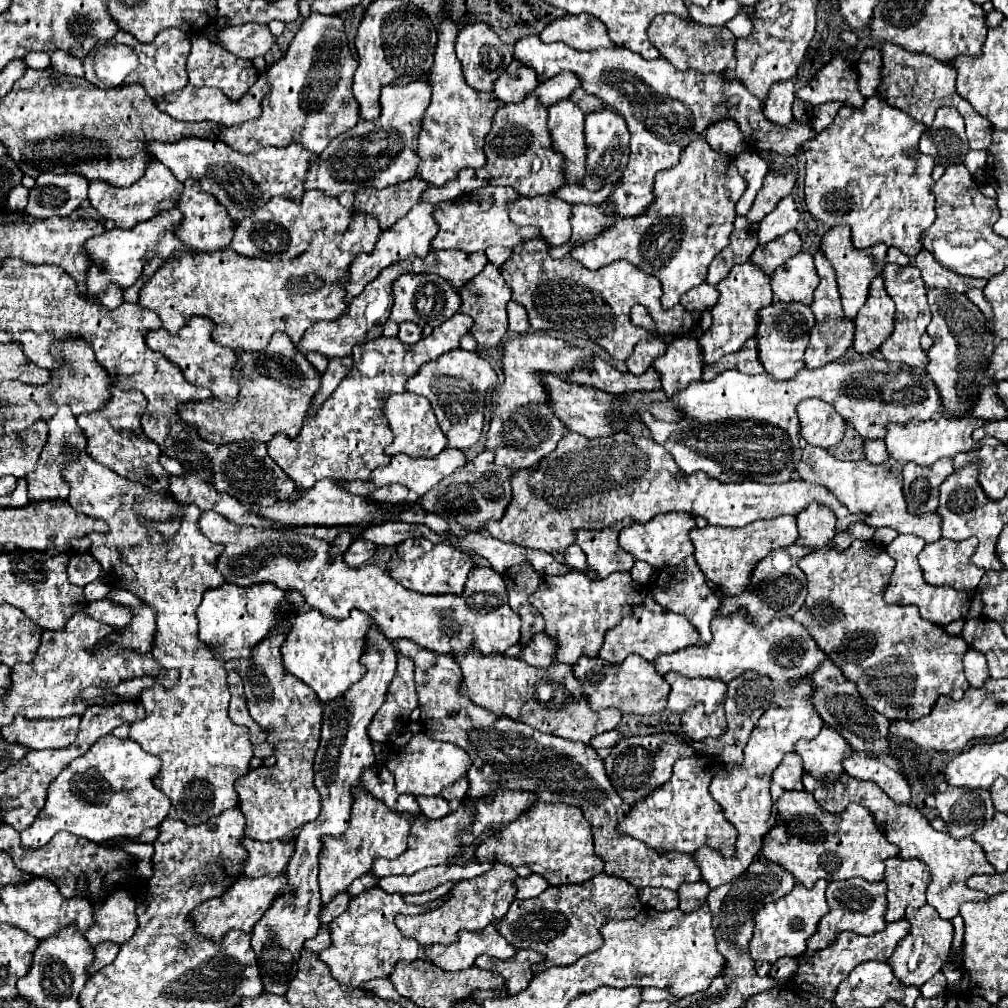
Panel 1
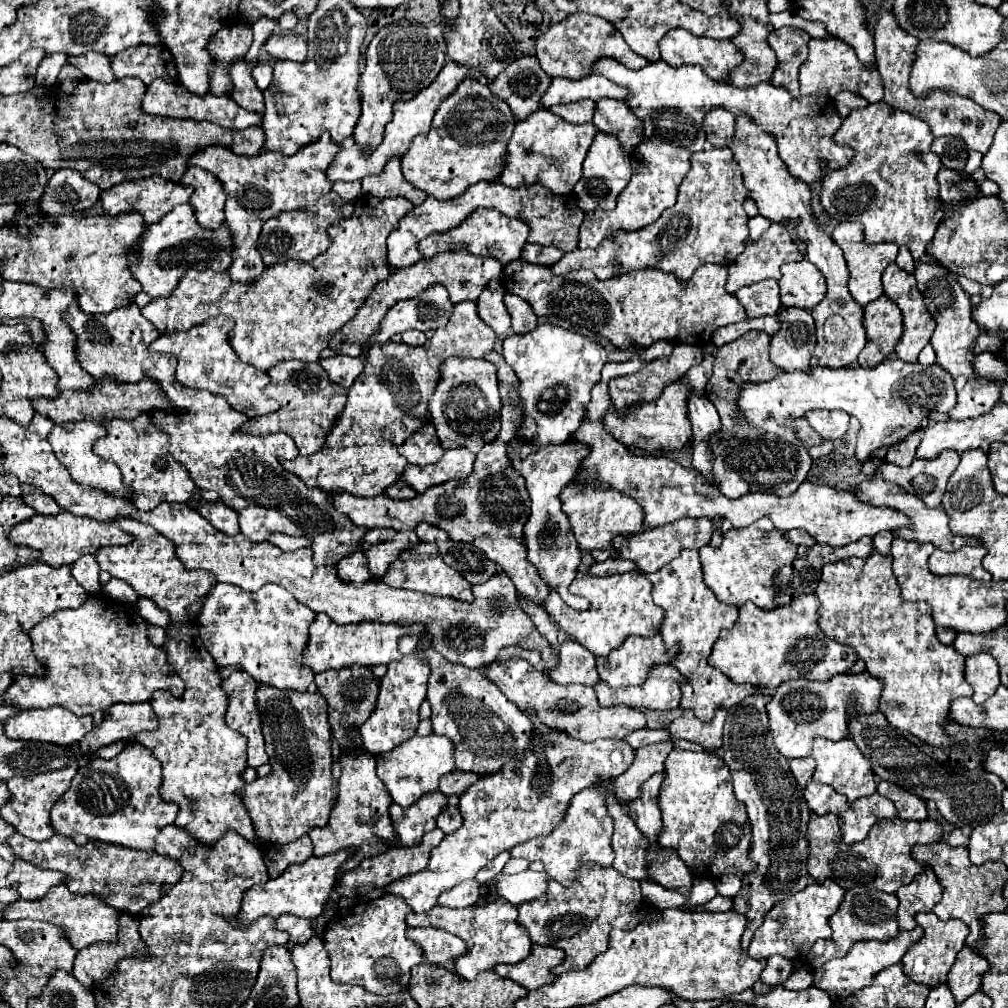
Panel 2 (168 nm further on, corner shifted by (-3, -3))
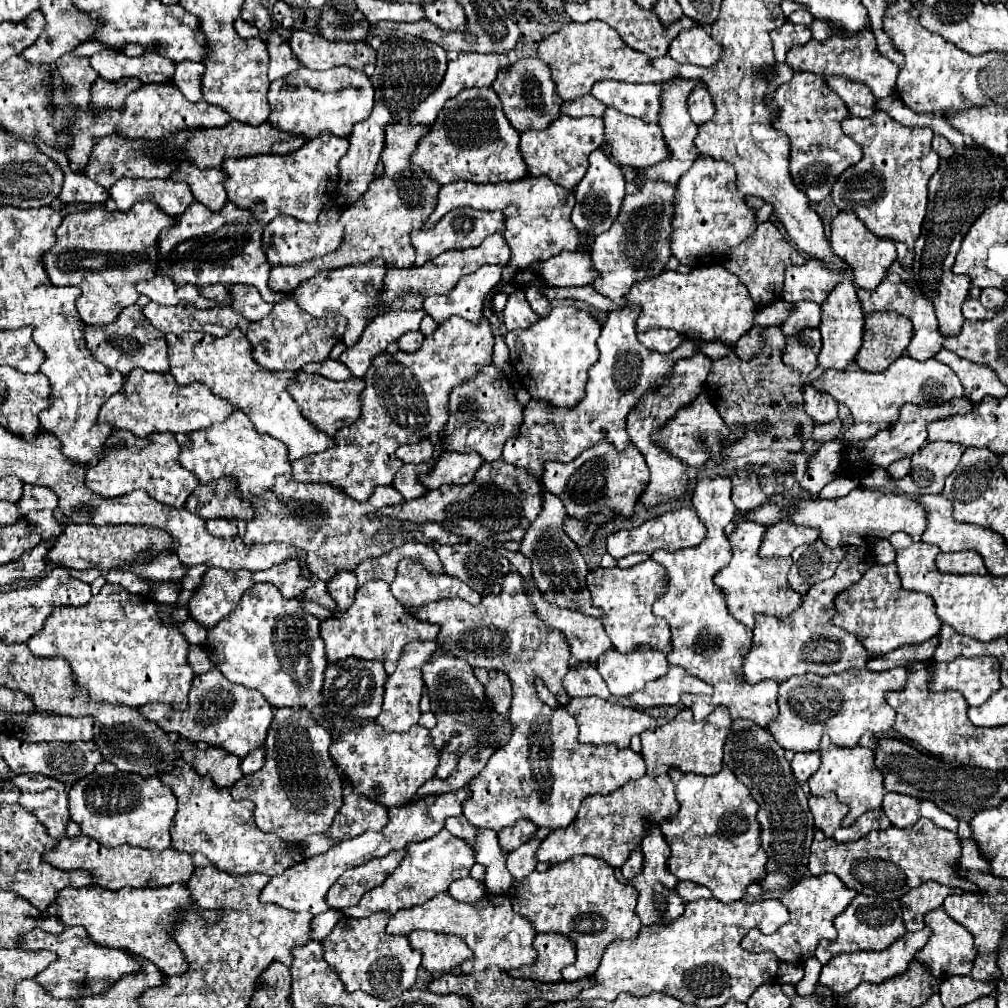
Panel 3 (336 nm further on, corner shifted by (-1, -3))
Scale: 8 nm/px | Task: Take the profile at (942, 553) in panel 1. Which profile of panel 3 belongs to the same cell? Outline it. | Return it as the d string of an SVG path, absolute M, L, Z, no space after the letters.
M959 551L959 553L939 553L935 559L935 565L943 573L977 573L977 575L989 575L987 567L983 565L983 557L973 551Z

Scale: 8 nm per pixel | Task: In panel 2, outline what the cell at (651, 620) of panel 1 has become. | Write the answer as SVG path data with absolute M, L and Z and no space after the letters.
M659 631L653 637L627 637L605 661L597 659L597 671L615 689L639 685L651 665L669 663L675 653L679 653L679 647L667 649Z

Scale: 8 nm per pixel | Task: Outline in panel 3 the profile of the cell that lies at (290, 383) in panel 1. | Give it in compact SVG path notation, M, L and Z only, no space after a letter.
M299 371L297 381L291 383L291 389L287 389L291 393L291 397L297 401L297 405L301 407L303 415L323 433L327 433L329 437L333 437L341 427L351 425L359 419L361 415L361 401L359 395L365 389L365 381L363 379L347 379L347 381L331 381L327 377L321 375L309 375Z

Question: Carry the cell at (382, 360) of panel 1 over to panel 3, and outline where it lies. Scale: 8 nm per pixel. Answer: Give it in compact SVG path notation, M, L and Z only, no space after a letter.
M451 317L445 323L441 323L433 335L425 337L423 347L415 353L401 353L397 351L395 355L381 353L375 357L371 369L365 375L365 391L363 391L363 413L355 425L343 427L335 435L335 449L329 449L325 453L313 453L311 457L301 457L293 461L293 477L301 483L311 483L311 481L329 481L331 485L339 485L341 489L347 489L347 495L355 497L357 501L367 501L371 497L373 489L377 485L391 485L395 473L403 465L395 457L395 449L405 443L415 443L421 439L431 439L439 437L439 431L445 427L449 419L449 393L463 385L465 381L477 377L477 373L485 367L491 365L493 361L493 333L483 317L479 323L463 321L459 317Z

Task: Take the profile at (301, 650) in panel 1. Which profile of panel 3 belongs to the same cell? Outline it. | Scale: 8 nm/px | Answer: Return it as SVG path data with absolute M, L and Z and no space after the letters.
M373 580L357 589L355 603L345 613L323 621L319 633L321 633L321 639L325 641L329 663L335 663L335 661L347 659L347 657L395 663L401 657L403 647L407 643L415 641L415 639L435 641L439 635L439 625L413 617L393 597L389 584L381 580Z

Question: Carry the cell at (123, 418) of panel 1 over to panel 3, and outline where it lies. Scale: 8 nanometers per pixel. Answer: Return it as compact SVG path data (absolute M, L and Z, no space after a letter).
M151 433L151 445L147 445L147 453L129 453L127 449L109 451L95 467L87 471L85 483L93 493L101 493L103 497L119 497L135 489L145 489L157 501L171 505L175 509L183 509L187 497L199 485L195 473L187 471L179 463L179 443L173 433Z

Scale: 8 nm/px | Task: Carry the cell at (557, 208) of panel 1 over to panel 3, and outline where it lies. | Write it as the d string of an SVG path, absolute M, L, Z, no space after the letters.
M527 177L523 181L513 183L475 184L470 181L457 181L443 185L439 189L439 201L437 209L427 219L425 227L435 225L445 213L457 207L473 207L481 211L495 211L499 209L505 215L505 233L511 233L511 237L505 237L505 241L511 247L511 263L519 269L527 269L535 257L547 257L559 255L561 251L575 251L581 243L579 231L575 225L571 225L571 207L575 205L575 193L569 189L563 189L555 185L549 177Z

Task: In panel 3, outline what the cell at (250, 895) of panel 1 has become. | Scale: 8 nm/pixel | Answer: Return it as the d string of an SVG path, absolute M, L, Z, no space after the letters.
M461 787L459 791L451 791L451 793L421 797L417 803L411 803L405 807L391 807L389 809L389 823L381 831L367 831L359 837L339 841L327 853L315 855L311 859L305 859L299 865L293 865L283 875L273 877L265 885L265 889L261 893L261 901L263 903L275 903L275 905L281 905L285 909L297 911L297 913L299 911L307 911L311 915L325 913L329 909L329 905L325 903L325 895L345 869L363 865L365 861L369 861L373 857L383 857L389 851L405 849L405 845L411 841L425 841L425 839L433 837L435 833L439 833L445 827L445 821L449 817L461 815L461 805L465 799L469 799L469 789Z

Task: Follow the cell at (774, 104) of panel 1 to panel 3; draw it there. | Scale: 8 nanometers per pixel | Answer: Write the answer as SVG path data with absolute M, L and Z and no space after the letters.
M785 21L781 27L771 31L773 47L775 47L775 59L785 61L787 49L797 43L807 43L811 39L811 29L807 25L795 25Z

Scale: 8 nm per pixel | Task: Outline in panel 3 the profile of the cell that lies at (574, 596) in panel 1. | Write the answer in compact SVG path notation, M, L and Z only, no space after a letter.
M653 559L629 569L595 569L587 575L587 585L593 595L593 605L605 611L603 625L619 653L629 653L637 647L649 645L663 653L671 651L671 631L667 621L655 617L651 607L667 591L667 571Z

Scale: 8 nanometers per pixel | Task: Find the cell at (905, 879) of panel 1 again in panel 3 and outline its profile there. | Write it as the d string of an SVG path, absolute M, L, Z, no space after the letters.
M927 881L915 889L911 889L909 893L905 893L901 897L901 905L903 905L903 921L907 931L919 931L925 927L923 917L933 911L939 909L945 901L945 897L953 895L955 889L945 887L941 883L935 881Z

